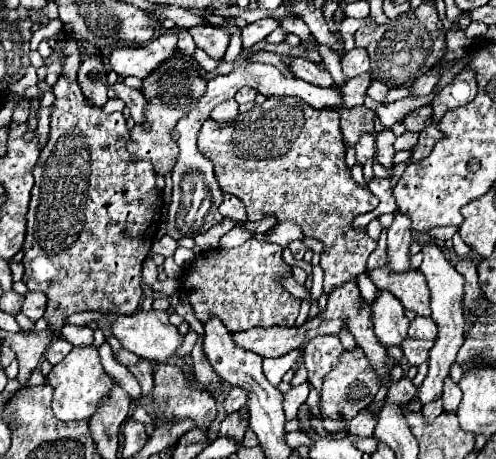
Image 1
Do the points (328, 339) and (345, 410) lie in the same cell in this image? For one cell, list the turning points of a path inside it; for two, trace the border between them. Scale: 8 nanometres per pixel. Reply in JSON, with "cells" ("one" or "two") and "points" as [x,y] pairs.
{"cells":"two","points":[[320,392],[326,375],[339,361],[339,356],[344,351]]}

